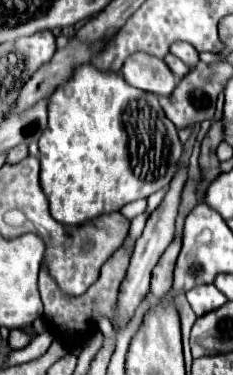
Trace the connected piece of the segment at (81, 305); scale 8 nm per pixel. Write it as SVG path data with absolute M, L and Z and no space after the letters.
M122 245L122 249L118 249L102 267L100 271L100 279L80 297L72 297L66 295L62 291L58 291L58 285L54 283L54 279L50 279L50 273L46 271L46 265L40 267L40 295L42 295L42 303L44 303L44 319L50 325L50 331L58 337L58 341L62 341L62 345L72 351L74 347L82 347L86 335L90 335L90 331L96 329L96 321L98 317L108 317L110 323L116 327L114 323L114 307L118 307L118 287L122 283L122 279L126 277L126 267L130 263L130 255L132 255L132 247Z

